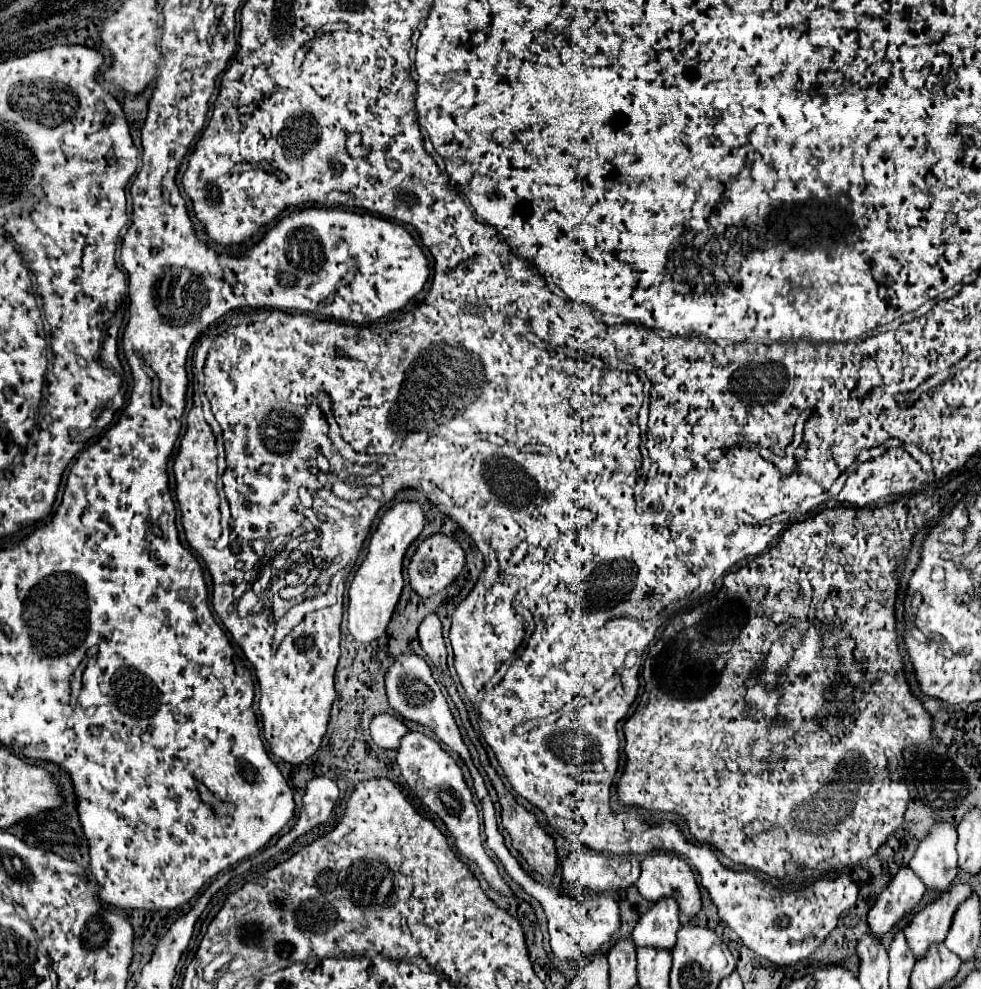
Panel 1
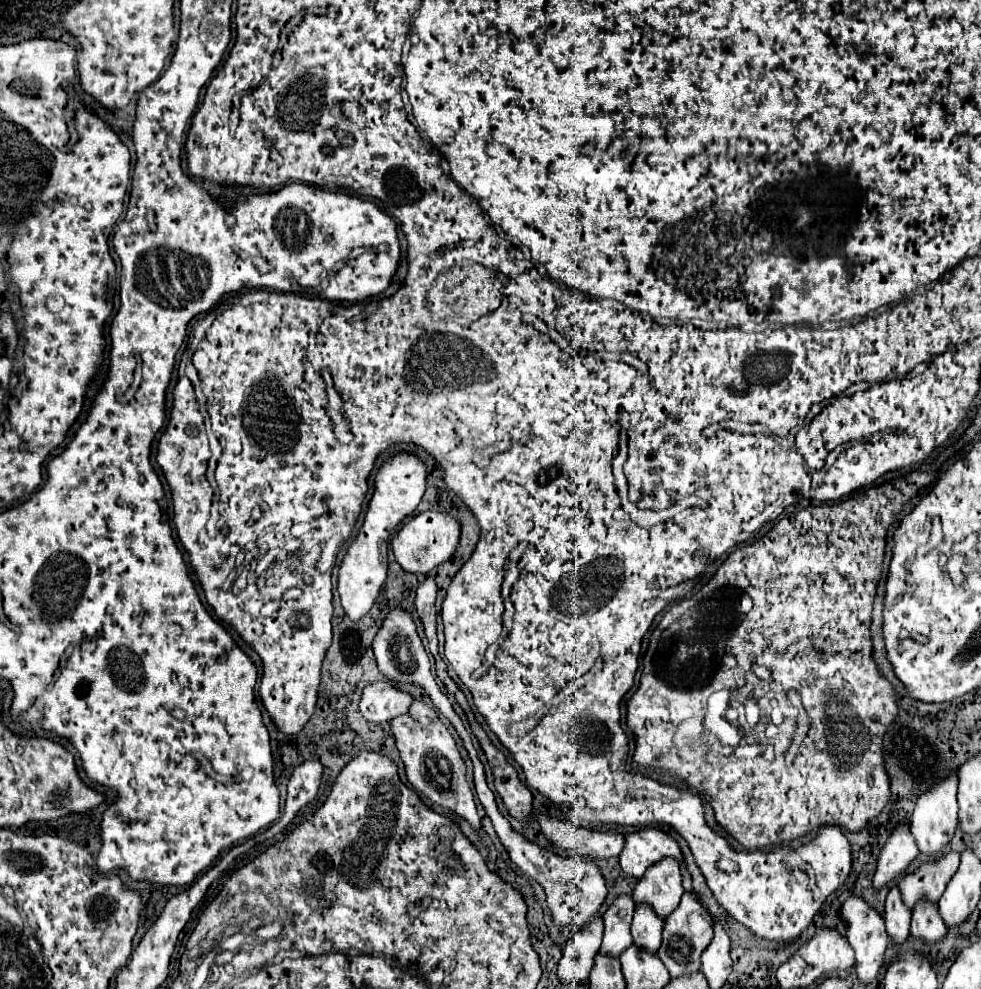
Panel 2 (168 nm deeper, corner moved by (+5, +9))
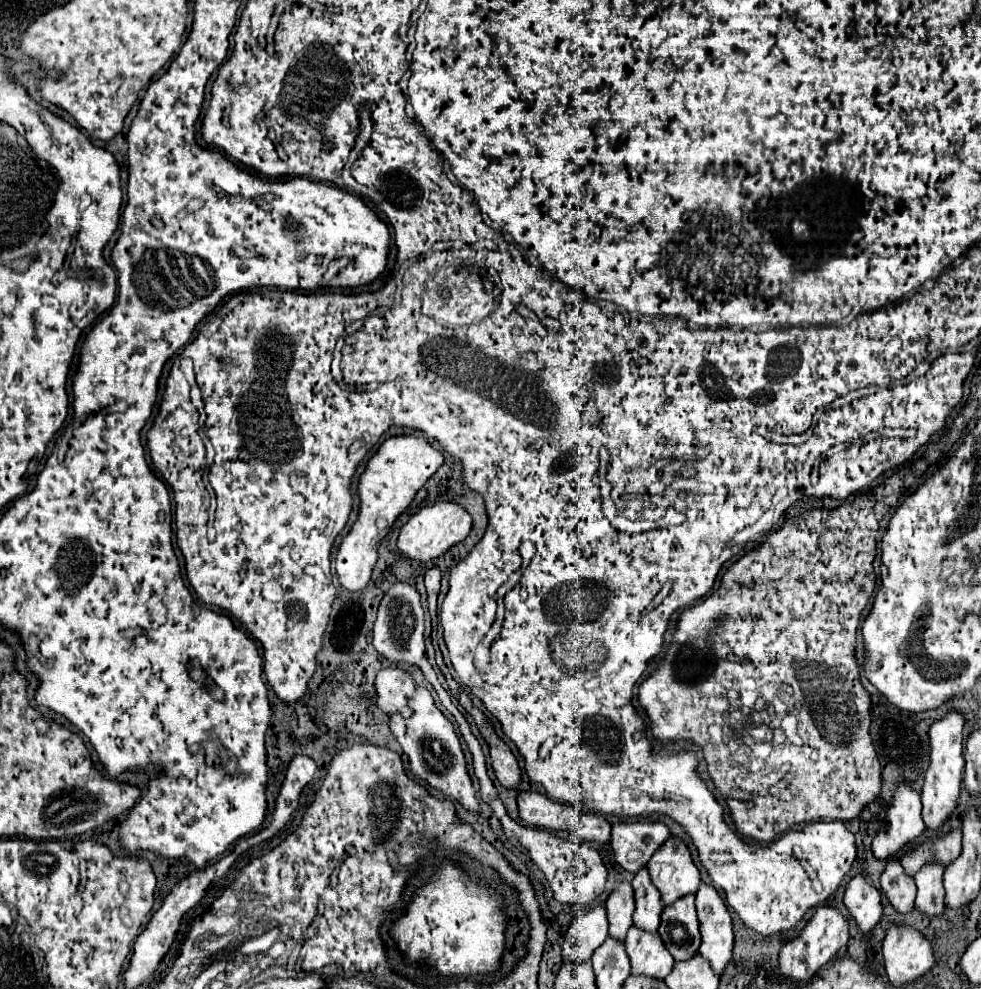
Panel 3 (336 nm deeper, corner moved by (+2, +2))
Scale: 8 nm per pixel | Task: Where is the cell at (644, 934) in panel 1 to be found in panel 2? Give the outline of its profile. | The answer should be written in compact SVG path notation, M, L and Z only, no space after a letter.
M662 858L660 862L654 862L638 880L632 894L634 902L646 902L660 918L666 918L678 906L682 894L680 882L680 862L676 858Z

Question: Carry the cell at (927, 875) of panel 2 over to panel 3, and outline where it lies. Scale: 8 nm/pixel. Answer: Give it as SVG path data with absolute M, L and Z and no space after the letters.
M955 829L945 837L929 839L901 857L901 865L909 877L915 877L919 869L929 863L939 863L943 867L951 865L961 855L961 831Z

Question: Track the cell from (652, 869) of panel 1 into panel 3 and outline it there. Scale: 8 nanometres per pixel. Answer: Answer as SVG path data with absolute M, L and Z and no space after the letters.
M619 821L613 823L611 847L615 861L629 873L643 869L653 853L671 837L661 821Z

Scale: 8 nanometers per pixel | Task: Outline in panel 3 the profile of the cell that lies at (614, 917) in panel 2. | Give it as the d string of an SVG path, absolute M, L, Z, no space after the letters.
M621 883L615 887L615 891L609 895L607 903L607 919L609 919L609 935L615 937L617 941L625 941L625 933L633 925L631 915L633 915L633 895L631 895L631 885Z

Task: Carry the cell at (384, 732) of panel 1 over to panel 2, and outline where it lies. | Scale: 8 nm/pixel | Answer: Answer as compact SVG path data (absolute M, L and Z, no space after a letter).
M380 680L364 688L360 698L360 712L364 714L366 720L384 724L396 716L406 714L412 700L414 698L408 692L396 688L394 682Z

